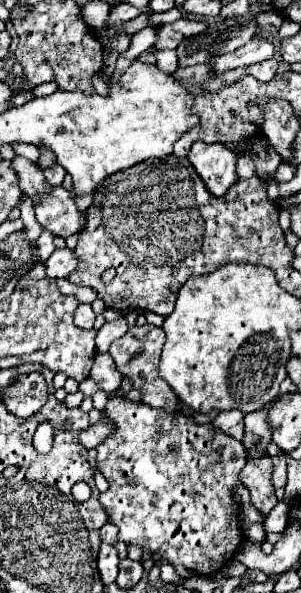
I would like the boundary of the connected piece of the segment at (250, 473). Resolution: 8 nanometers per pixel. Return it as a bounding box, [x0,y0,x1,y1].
[241,455,279,517]

